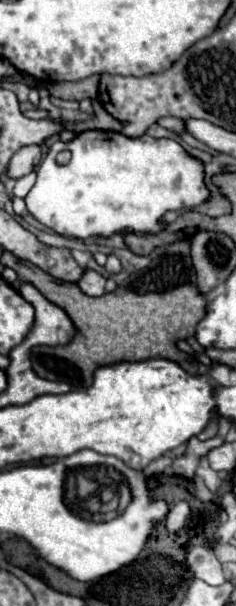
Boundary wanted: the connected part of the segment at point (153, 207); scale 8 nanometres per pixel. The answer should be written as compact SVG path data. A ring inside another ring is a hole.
M86 130L78 134L72 142L56 142L50 146L44 162L38 168L38 178L30 194L26 196L26 206L30 214L40 220L46 228L56 234L70 238L110 238L114 234L130 232L158 232L160 218L170 210L190 210L210 198L210 190L204 182L204 164L190 156L172 138L152 138L148 134L140 138L128 138L118 132ZM68 150L70 162L66 166L56 164L56 156Z

